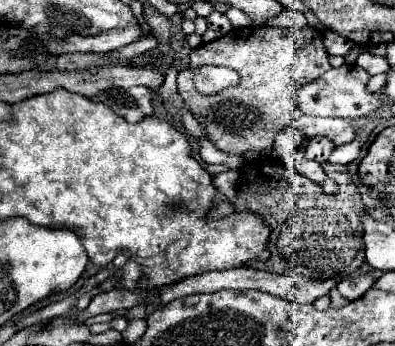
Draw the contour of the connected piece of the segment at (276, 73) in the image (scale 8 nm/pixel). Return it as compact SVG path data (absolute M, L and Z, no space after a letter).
M252 25L252 27L238 29L238 37L234 37L234 65L230 65L230 67L234 67L236 73L240 75L240 85L236 85L236 89L226 89L226 91L222 91L218 95L210 95L210 97L198 95L196 89L194 89L194 83L192 83L192 69L196 69L198 65L218 65L220 63L218 55L228 53L228 49L232 49L232 39L230 37L220 37L220 39L216 39L212 43L204 43L204 45L192 49L190 67L178 73L178 93L182 95L184 103L194 113L194 117L204 125L204 129L208 131L210 139L214 141L214 145L218 149L228 151L228 153L236 153L236 155L242 155L242 153L246 153L250 149L258 149L258 151L270 149L274 145L274 135L286 125L289 125L291 121L291 124L298 127L305 137L324 135L330 137L330 140L336 145L350 143L354 139L354 127L342 117L316 117L316 115L303 113L304 116L310 117L299 116L298 118L293 118L290 112L292 109L296 109L296 102L297 109L300 111L298 89L302 85L306 85L306 83L316 81L322 73L326 73L330 69L328 53L324 51L322 33L318 29L314 29L314 27L302 27L302 29L298 29L298 27L268 27L268 25L262 25L262 27Z

